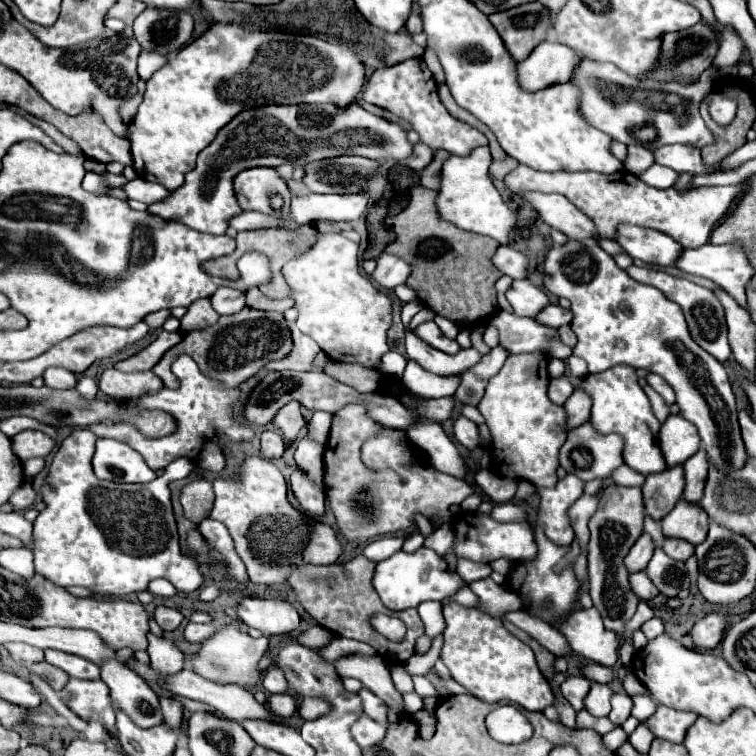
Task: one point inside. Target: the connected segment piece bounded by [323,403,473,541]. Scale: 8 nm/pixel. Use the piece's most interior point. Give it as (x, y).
(366, 504)

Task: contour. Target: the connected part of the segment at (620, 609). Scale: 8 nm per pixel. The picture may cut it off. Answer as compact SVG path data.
M607 485L599 493L599 507L589 521L589 595L593 605L603 617L607 629L623 635L623 623L633 617L639 599L631 593L629 573L623 565L623 557L631 549L631 545L643 533L643 499L641 487L619 487Z

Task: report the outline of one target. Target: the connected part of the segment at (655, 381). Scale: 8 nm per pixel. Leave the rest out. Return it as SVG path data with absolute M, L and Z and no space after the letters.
M649 373L649 375L645 377L645 381L665 399L667 405L673 405L673 403L675 403L675 393L673 393L673 389L667 385L667 381L665 381L663 377L659 377L659 375L655 375L655 373Z

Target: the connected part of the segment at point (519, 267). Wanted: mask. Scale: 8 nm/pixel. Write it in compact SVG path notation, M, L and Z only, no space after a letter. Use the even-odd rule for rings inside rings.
M499 247L491 261L495 269L499 269L503 275L509 275L511 279L523 279L527 275L527 257L511 247Z

